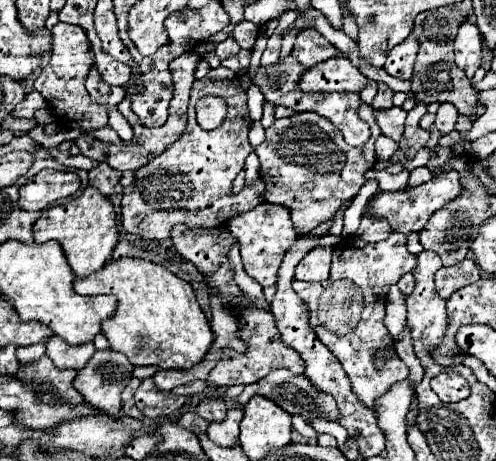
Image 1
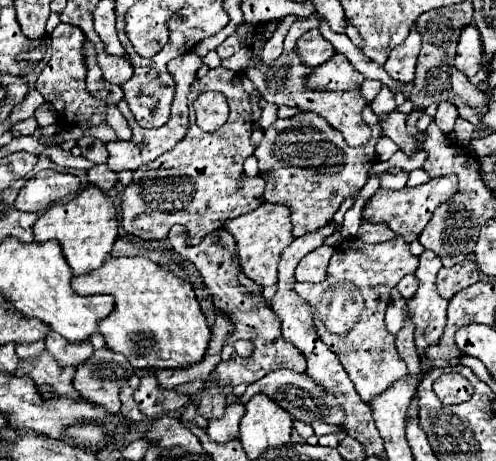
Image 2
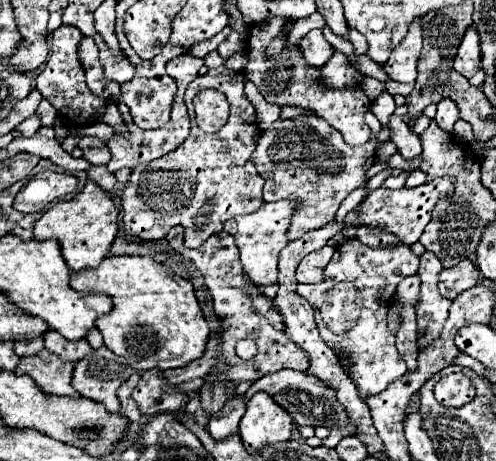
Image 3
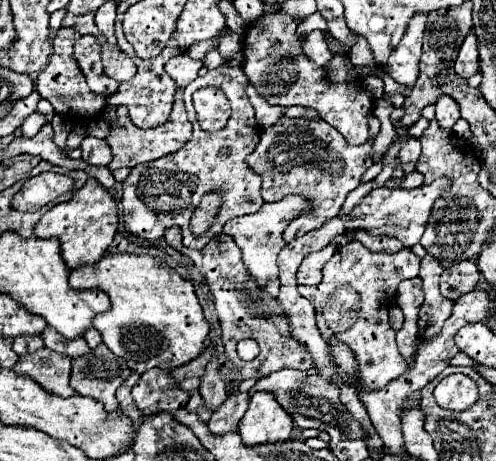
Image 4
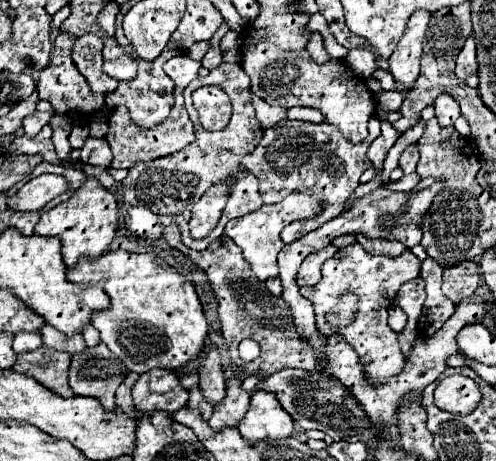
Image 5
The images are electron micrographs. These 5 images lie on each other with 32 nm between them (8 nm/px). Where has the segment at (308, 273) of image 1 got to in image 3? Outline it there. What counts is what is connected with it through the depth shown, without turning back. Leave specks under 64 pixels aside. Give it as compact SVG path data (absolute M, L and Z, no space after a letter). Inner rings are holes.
M324 246L322 250L316 250L308 256L304 256L304 260L300 262L298 270L296 270L296 280L302 284L318 284L324 278L324 268L328 264L328 260L332 258L334 248L332 246Z

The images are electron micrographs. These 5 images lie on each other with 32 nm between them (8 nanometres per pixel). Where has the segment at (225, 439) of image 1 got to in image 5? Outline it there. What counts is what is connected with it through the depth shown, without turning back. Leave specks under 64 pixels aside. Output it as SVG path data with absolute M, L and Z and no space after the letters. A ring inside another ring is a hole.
M232 376L226 380L226 394L213 408L208 420L212 430L224 430L228 426L236 426L246 414L250 404L250 394L242 390L242 378Z

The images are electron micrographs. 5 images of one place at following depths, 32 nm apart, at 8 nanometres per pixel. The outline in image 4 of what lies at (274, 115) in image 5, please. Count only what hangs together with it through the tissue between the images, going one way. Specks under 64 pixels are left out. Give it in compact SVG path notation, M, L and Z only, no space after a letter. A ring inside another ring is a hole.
M252 84L248 86L248 98L250 98L250 102L254 104L256 120L258 120L258 124L260 124L262 130L270 128L272 124L276 124L276 122L284 116L284 108L282 108L282 106L270 106L262 96L256 94L256 90L254 90Z

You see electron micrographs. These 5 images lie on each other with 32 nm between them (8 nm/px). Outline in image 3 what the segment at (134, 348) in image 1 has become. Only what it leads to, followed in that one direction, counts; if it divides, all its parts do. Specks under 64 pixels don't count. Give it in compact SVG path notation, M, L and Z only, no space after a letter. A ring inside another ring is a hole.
M106 256L98 268L88 268L74 272L70 276L70 286L76 292L104 292L112 298L114 306L108 314L96 318L96 328L104 336L104 344L118 356L126 358L128 366L144 372L150 368L180 368L204 354L210 328L202 314L202 308L194 296L190 280L176 276L170 268L152 260L150 256Z

